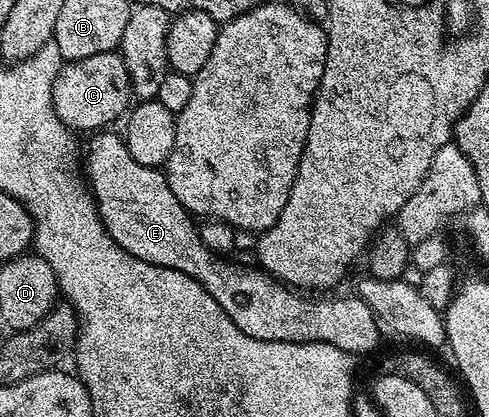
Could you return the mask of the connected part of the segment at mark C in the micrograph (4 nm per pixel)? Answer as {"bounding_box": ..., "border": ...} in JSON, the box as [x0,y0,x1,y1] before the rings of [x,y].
{"bounding_box":[52,52,133,131],"border":[[[119,52],[90,55],[90,59],[69,61],[60,67],[60,74],[52,81],[52,102],[58,119],[67,129],[100,131],[115,117],[123,118],[133,100],[128,84],[128,72]]]}

